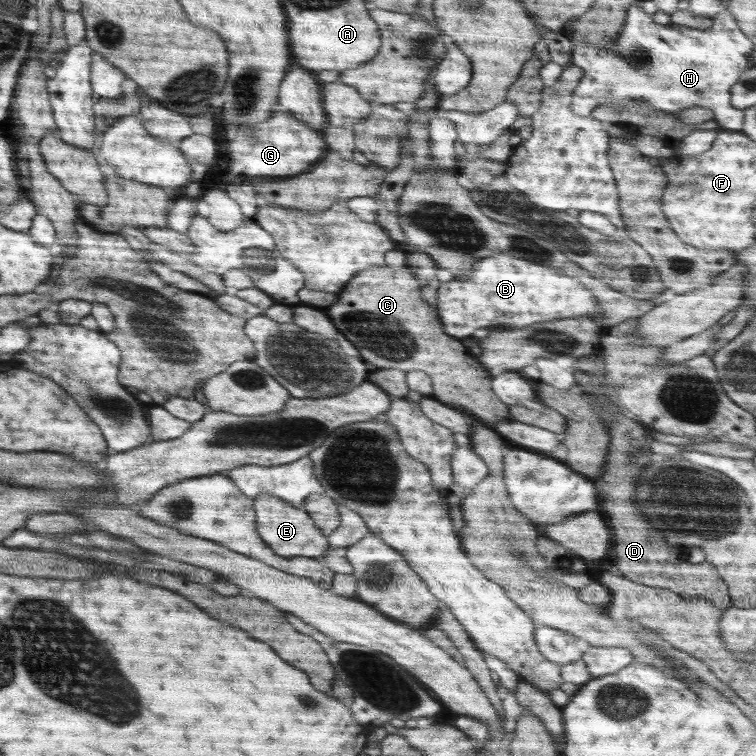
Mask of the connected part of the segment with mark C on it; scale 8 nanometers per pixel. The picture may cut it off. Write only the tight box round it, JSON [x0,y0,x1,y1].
[328,266,510,429]

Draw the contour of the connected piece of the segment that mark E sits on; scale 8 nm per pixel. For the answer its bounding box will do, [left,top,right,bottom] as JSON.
[253,494,330,558]

